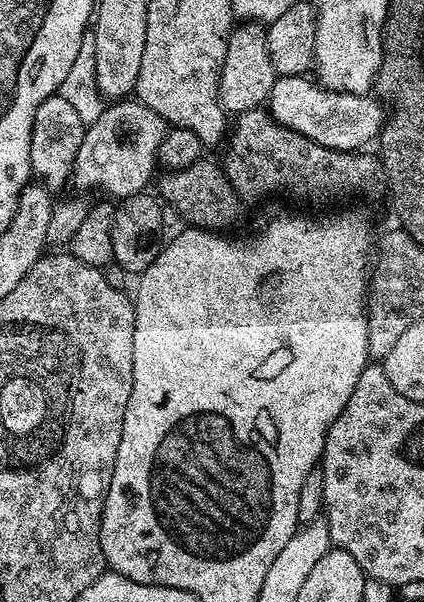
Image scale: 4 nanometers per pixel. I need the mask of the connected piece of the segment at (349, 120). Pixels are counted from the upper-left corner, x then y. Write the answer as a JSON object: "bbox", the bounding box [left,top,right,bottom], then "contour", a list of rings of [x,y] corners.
{"bbox":[268,75,384,151],"contour":[[[284,75],[275,78],[268,110],[270,116],[280,125],[337,151],[357,151],[365,148],[365,143],[377,140],[382,132],[384,107],[381,102],[365,103],[367,100],[360,95],[346,95],[343,103],[330,103],[331,92],[323,89],[317,82],[311,81],[306,75]]]}

